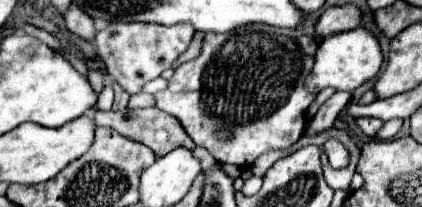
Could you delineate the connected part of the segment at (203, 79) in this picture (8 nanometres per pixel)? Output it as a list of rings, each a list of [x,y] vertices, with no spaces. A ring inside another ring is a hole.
[[[244,26],[240,30],[232,30],[232,34],[204,34],[202,52],[198,58],[176,68],[168,88],[158,92],[156,106],[166,114],[176,116],[186,134],[194,140],[194,144],[208,148],[208,140],[212,140],[212,156],[220,164],[236,164],[240,168],[248,168],[260,154],[274,148],[288,148],[300,140],[306,130],[308,118],[306,112],[316,100],[316,94],[306,90],[306,76],[312,72],[318,44],[312,36],[306,36],[302,30],[284,30],[272,26]],[[216,126],[232,130],[234,138],[230,142],[216,142]]]

